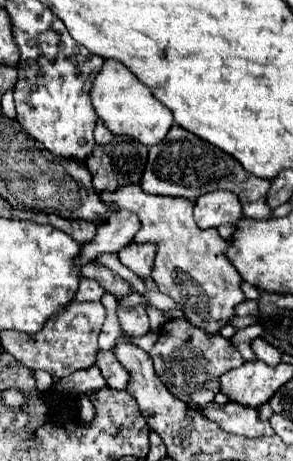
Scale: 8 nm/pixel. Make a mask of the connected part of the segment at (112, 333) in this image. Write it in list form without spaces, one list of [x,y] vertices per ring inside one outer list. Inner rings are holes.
[[[106,292],[100,302],[106,306],[106,322],[104,322],[104,326],[102,326],[102,332],[100,332],[98,342],[100,342],[100,348],[102,348],[102,350],[112,350],[114,344],[116,344],[116,340],[118,340],[120,336],[124,336],[122,330],[120,330],[118,318],[116,318],[116,298]]]

